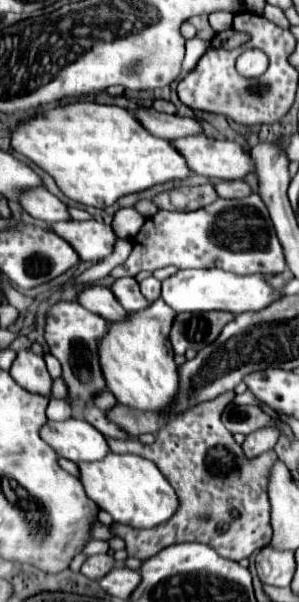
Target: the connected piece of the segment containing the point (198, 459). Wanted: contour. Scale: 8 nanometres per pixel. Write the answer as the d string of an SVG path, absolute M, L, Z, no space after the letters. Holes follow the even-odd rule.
M229 391L185 411L157 433L157 441L153 445L143 445L135 439L107 437L107 445L113 453L133 453L151 459L179 497L175 515L159 527L135 529L123 523L111 523L111 533L121 539L125 535L129 557L145 561L169 545L205 543L221 557L241 561L271 541L273 531L269 523L271 505L267 499L267 475L271 473L271 463L275 463L277 453L271 449L255 461L249 461L243 455L241 445L235 443L233 435L221 423L221 411L233 397L235 393ZM201 515L209 515L209 519L203 521Z

